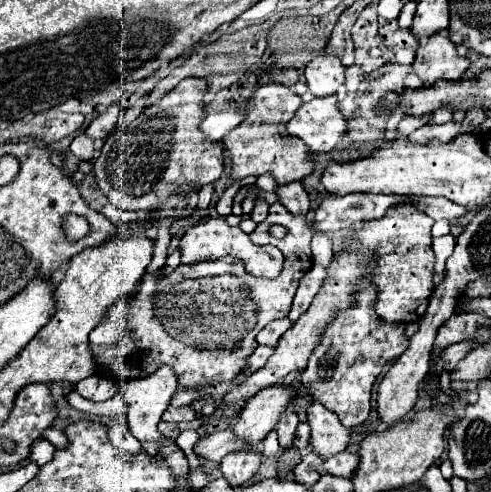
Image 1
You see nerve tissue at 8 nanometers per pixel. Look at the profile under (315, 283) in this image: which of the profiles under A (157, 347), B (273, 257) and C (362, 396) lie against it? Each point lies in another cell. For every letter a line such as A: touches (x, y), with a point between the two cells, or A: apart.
A: touches (296, 290)
B: apart
C: apart

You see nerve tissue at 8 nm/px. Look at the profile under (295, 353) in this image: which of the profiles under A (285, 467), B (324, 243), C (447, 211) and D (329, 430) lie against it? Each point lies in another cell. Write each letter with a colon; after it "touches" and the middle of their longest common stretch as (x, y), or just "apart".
A: apart
B: touches (331, 260)
C: touches (422, 210)
D: apart

